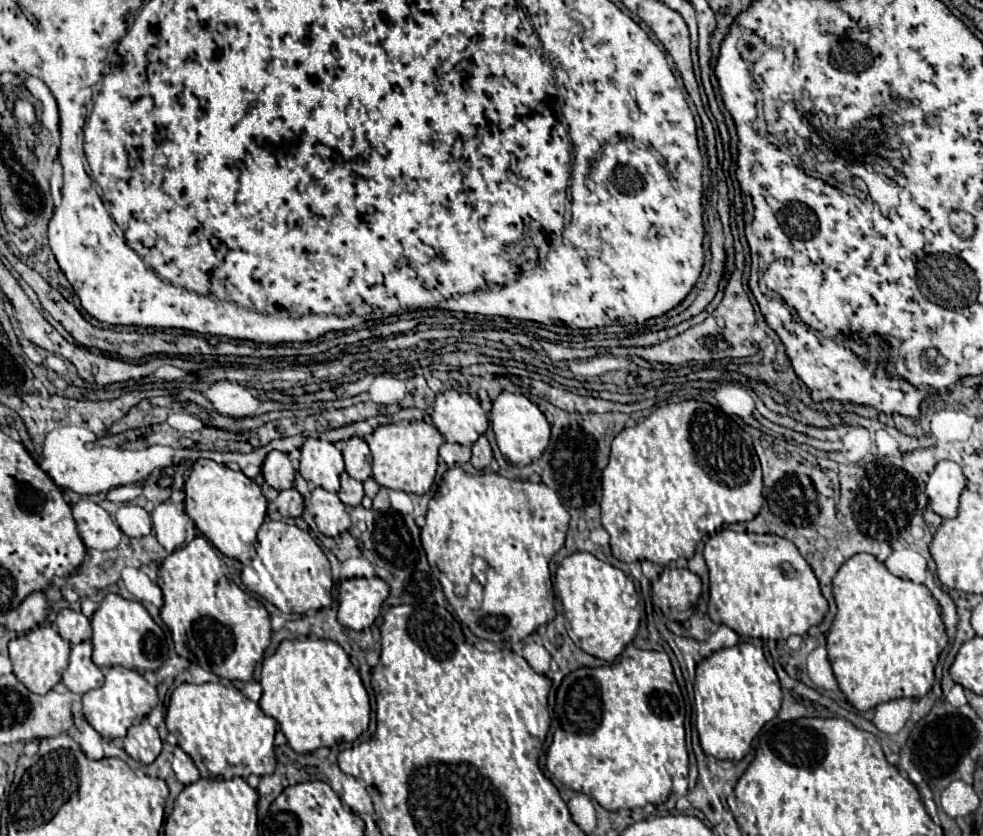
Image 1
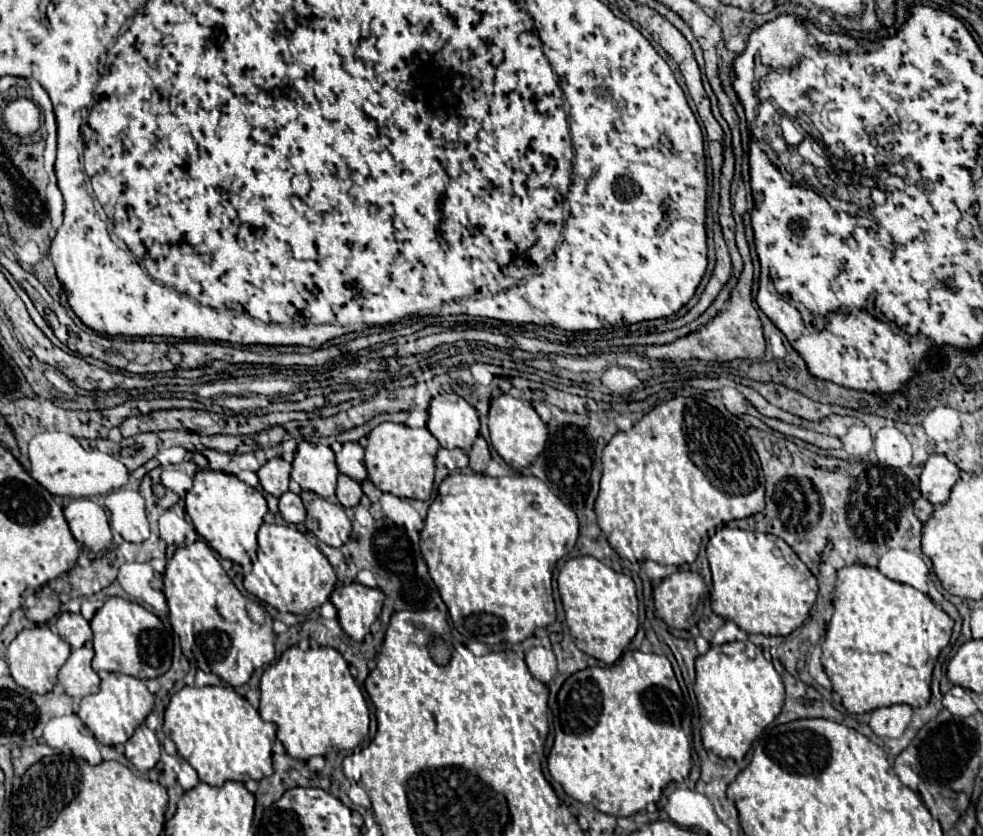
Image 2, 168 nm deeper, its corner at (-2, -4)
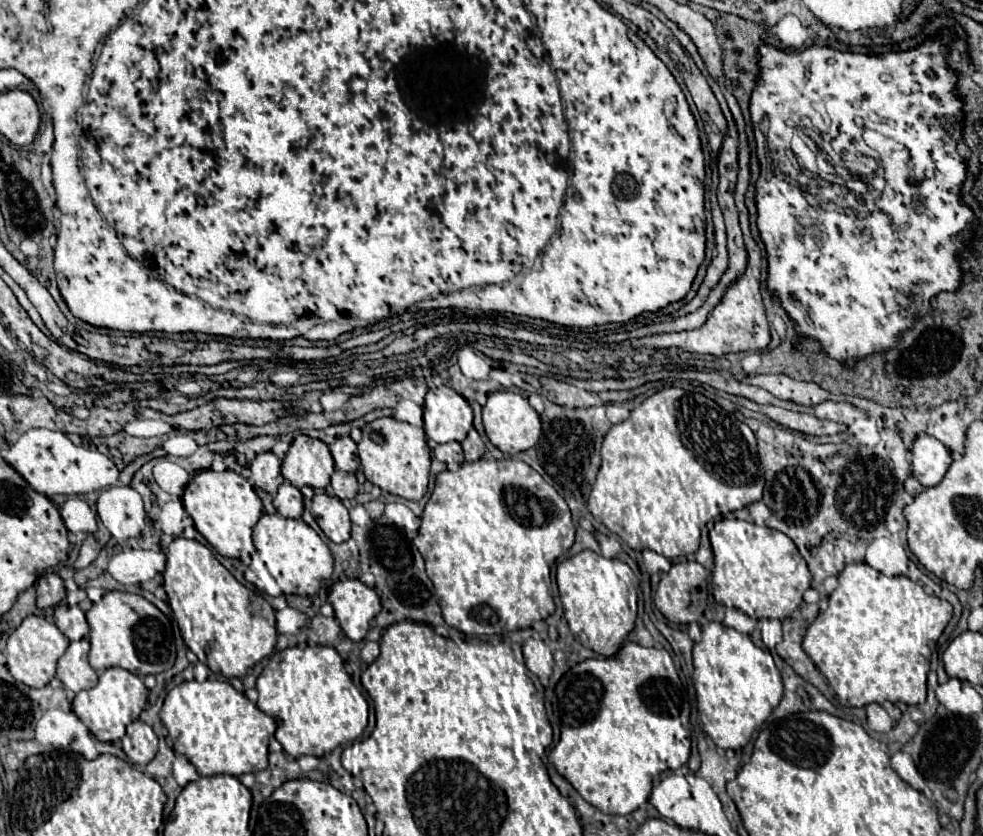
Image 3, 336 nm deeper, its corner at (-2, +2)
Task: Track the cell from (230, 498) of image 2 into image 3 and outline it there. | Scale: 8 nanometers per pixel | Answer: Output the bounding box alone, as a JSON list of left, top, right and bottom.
[183,469,263,565]

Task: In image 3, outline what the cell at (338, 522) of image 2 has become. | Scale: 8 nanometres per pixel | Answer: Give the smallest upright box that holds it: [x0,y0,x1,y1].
[311,493,351,543]

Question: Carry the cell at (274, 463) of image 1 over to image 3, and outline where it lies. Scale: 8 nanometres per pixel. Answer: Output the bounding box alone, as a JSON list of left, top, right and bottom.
[249,451,285,495]

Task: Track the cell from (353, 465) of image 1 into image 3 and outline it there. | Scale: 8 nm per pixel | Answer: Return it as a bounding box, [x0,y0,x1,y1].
[329,437,359,473]

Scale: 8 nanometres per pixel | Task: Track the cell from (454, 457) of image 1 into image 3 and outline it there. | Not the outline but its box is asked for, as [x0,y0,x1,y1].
[433,441,465,465]

